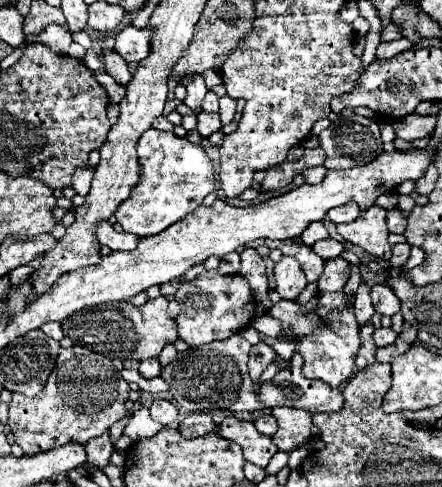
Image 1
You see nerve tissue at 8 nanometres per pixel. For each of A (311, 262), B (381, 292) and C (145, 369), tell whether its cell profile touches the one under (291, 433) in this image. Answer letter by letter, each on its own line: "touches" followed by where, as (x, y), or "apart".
A: apart
B: apart
C: apart

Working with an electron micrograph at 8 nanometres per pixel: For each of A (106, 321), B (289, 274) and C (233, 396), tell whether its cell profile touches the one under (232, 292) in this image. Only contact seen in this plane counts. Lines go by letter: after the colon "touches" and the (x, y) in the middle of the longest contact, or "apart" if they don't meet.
A: touches (177, 328)
B: apart
C: touches (212, 341)

